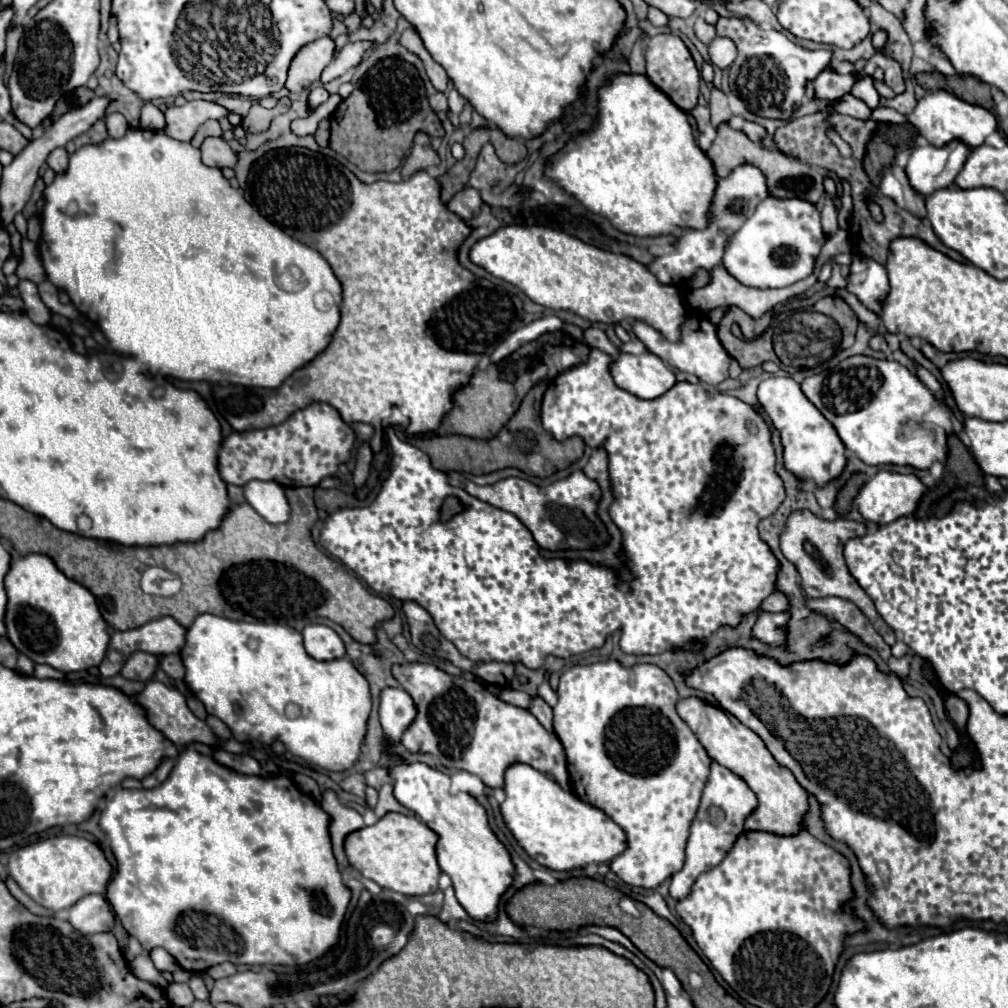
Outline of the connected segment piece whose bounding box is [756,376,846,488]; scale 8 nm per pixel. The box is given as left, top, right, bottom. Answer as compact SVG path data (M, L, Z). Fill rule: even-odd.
M770 376L758 384L756 390L758 402L772 418L772 424L778 428L782 446L784 446L784 462L790 472L794 472L806 486L824 486L826 482L838 478L844 470L846 456L844 444L838 438L832 424L820 414L820 410L804 396L800 384L790 376Z

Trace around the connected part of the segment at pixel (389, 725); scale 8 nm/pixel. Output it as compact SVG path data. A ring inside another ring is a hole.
M384 688L380 692L380 708L378 708L380 724L384 736L400 746L400 736L416 718L416 706L412 696L404 692L404 688Z

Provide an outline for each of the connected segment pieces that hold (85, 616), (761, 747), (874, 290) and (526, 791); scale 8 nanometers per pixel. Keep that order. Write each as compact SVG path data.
M40 554L14 556L4 582L8 592L8 640L18 652L36 664L50 664L60 672L80 672L102 662L110 632L88 588L66 578L48 556Z
M698 696L680 698L676 710L696 734L708 756L718 764L732 768L732 772L742 776L756 794L758 806L752 810L752 816L744 820L744 830L764 830L772 834L794 834L800 830L800 820L808 808L808 794L796 782L794 774L774 760L774 756L754 730L744 726L736 716L700 700Z
M854 252L850 274L846 278L846 290L874 312L880 312L882 298L888 294L886 268L868 256Z
M514 762L508 766L502 790L506 798L500 804L500 812L506 828L532 860L550 870L576 870L586 864L608 864L626 848L626 834L602 810L582 802L528 764Z

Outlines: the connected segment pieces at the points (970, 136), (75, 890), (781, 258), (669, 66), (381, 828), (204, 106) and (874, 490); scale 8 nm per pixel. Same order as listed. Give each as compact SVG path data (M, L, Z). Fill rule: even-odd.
M936 90L936 92L928 92L924 94L916 108L912 110L912 114L904 116L897 111L888 107L879 107L872 112L872 117L877 122L886 122L891 124L912 124L918 128L918 134L924 136L930 144L934 146L944 146L950 140L964 140L970 146L980 146L984 142L984 138L992 132L996 132L996 118L990 110L970 104L962 98L958 98L956 94L948 92L948 90Z
M56 836L14 850L8 858L8 872L36 904L60 912L88 894L102 894L110 880L112 866L94 842L80 836ZM44 852L50 856L44 858Z
M768 196L742 228L728 240L722 264L730 276L752 288L784 288L812 274L814 260L826 242L820 214L814 204L798 198L780 200Z
M656 34L646 44L646 76L658 86L678 108L690 112L698 104L700 96L700 72L690 56L690 50L676 34Z
M388 812L376 824L350 832L344 840L346 858L358 874L404 896L424 896L438 890L440 866L434 846L436 834L424 822L398 812Z
M192 100L186 102L184 106L170 106L164 116L166 116L166 126L164 132L180 142L190 142L202 122L208 118L220 120L228 116L230 110L208 100Z
M880 470L858 490L854 504L858 506L858 512L864 516L864 520L870 520L874 524L890 524L892 520L898 520L900 516L912 514L924 492L926 492L926 486L914 474Z

